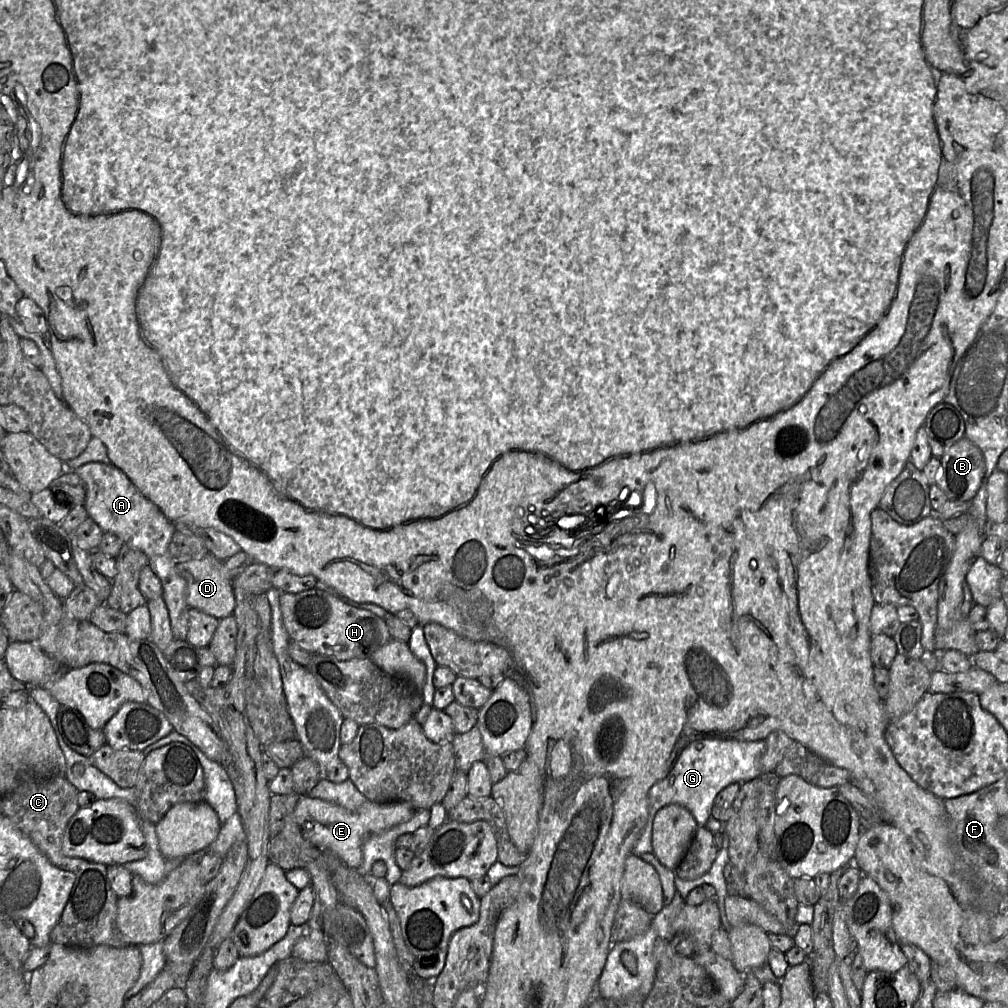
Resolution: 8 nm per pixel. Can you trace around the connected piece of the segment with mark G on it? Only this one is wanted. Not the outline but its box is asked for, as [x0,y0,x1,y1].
[632,738,765,857]

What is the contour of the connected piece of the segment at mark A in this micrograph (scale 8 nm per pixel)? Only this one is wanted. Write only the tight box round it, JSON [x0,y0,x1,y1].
[65,462,189,641]

